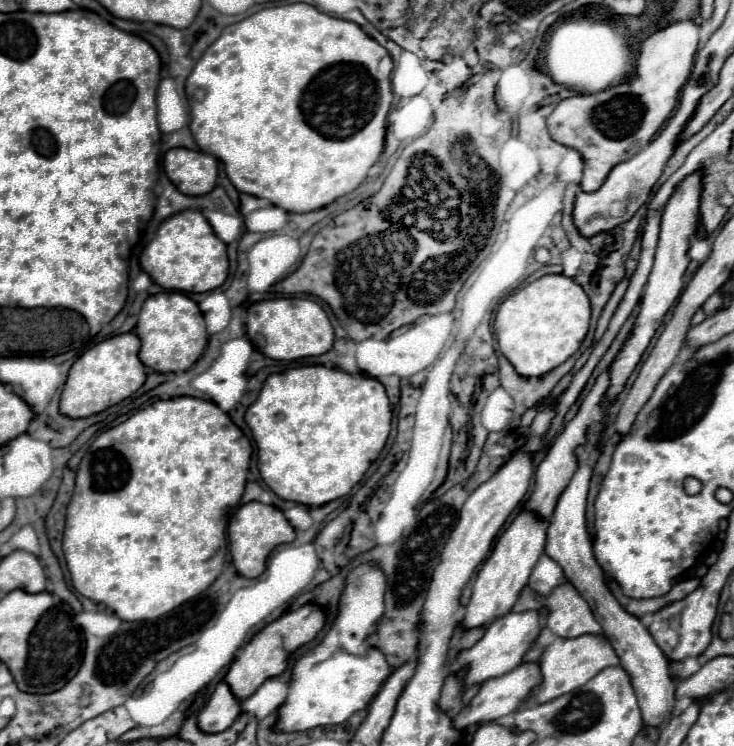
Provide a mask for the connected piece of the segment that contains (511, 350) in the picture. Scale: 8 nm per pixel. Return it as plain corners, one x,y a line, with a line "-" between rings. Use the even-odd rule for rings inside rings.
551,274
511,294
499,306
493,326
501,354
521,376
531,378
551,372
573,356
589,330
589,320
591,306
583,288
563,274

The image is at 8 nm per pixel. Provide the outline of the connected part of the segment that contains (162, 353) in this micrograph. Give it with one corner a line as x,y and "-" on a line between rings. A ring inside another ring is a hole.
159,292
143,302
139,322
135,328
141,338
139,360
155,372
185,372
205,352
207,330
199,306
181,292

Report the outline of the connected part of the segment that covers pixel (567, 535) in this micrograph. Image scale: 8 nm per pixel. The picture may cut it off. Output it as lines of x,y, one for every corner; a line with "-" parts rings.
597,424
589,430
589,444
581,446
577,450
579,458
579,468
571,480
571,484
565,488
561,494
557,508
551,516
549,530
547,530
547,548
545,554
553,558
565,572
565,578
577,588
577,592
587,600
593,616
603,628
603,634
611,642
613,650
617,652
621,666
627,670
631,676
631,684
635,688
635,694
639,698
639,708
643,714
643,726
645,728
661,728
667,718
671,718
673,702
675,702
675,690
677,682
671,676
669,660
665,654
659,650
655,640
651,638
649,630
639,622
637,616
629,614
627,610
621,608
621,604
615,600
611,590
607,588
605,582
605,572
595,560
593,554
593,544
587,534
587,524
585,524
585,500
587,500
587,490
589,490
589,480
591,480
591,464
589,464
589,454
597,448
599,442
599,432
603,424

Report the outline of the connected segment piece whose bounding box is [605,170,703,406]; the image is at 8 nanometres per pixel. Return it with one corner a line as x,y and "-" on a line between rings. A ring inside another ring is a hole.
695,170
693,174
689,174
673,192
673,196
669,198
667,206
663,208
663,218
661,218
661,234
659,234
659,244
657,244
657,254
655,254
655,264
643,294
643,302
641,302
641,314
635,320
635,326
631,330
631,336
625,340
623,348
619,350
619,354
615,356
609,372
611,372
611,386
607,390
605,396
605,406
609,406
611,402
615,402
617,394
623,390
625,380
631,376
631,372
635,370
635,366
641,360
641,354
645,352
645,348
649,346
649,340
653,338
657,326
661,324
665,312
671,308
671,304
677,300
677,296
683,290
683,272
689,266
689,248
695,242
695,230
697,230
697,222
699,222
699,204
701,204
701,192
703,192
703,170

